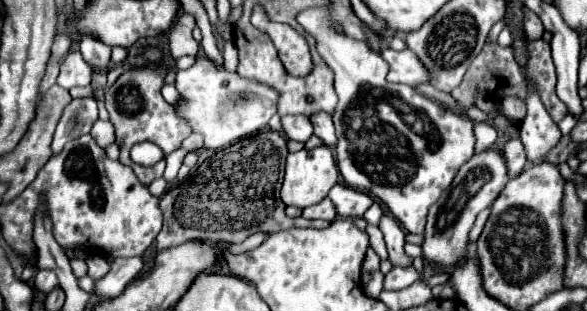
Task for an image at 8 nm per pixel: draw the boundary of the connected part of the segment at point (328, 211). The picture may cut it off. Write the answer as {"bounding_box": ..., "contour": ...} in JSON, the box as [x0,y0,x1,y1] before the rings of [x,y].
{"bounding_box":[303,198,337,222],"contour":[[[329,198],[321,200],[319,204],[315,206],[309,206],[309,208],[303,208],[303,218],[321,218],[321,220],[327,220],[327,222],[333,222],[337,216],[335,212],[335,206]]]}

